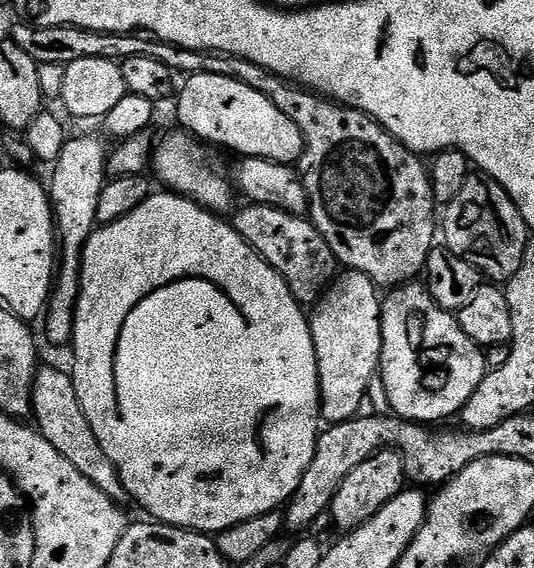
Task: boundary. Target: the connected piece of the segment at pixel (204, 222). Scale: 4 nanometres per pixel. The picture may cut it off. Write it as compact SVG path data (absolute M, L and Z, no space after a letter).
M172 191L160 192L154 192L146 201L139 203L139 207L135 207L135 211L131 211L131 215L123 215L123 219L119 219L115 223L94 229L91 239L81 251L81 294L77 300L75 323L73 324L71 342L73 369L71 368L71 376L75 383L75 395L79 395L79 407L83 407L83 415L87 415L87 423L91 423L91 431L95 431L95 439L99 439L99 447L103 447L103 451L107 451L107 459L111 459L111 463L115 463L117 474L121 477L123 487L129 492L130 498L134 502L137 500L149 512L146 514L160 524L174 525L180 529L194 531L220 531L240 521L251 519L260 513L280 510L299 487L299 479L303 479L303 471L307 471L307 463L315 455L319 436L317 421L322 420L317 352L313 346L313 332L309 329L310 318L307 316L306 310L297 304L297 300L291 295L284 279L233 230L232 224L228 220L222 219L218 214L204 209L202 205L192 201L189 197L182 197L181 194Z

